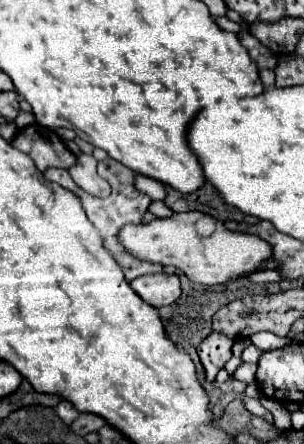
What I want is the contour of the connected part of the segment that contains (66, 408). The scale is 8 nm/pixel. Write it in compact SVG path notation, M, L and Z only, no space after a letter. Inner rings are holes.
M61 401L61 403L55 407L55 411L57 411L57 415L59 415L65 423L73 423L73 421L77 419L77 415L79 415L79 411L75 409L75 405L73 405L71 401Z

